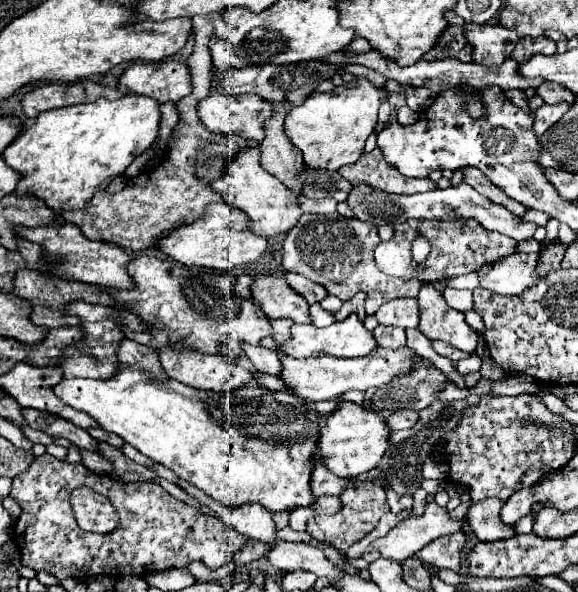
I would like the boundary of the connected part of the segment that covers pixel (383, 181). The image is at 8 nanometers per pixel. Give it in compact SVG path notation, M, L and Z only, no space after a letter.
M378 149L360 155L360 159L354 165L346 165L338 173L352 185L366 183L370 187L396 195L412 195L418 191L436 189L436 183L430 179L406 179L404 175L398 175L398 171L394 171L394 167L390 167L382 159L382 151Z

